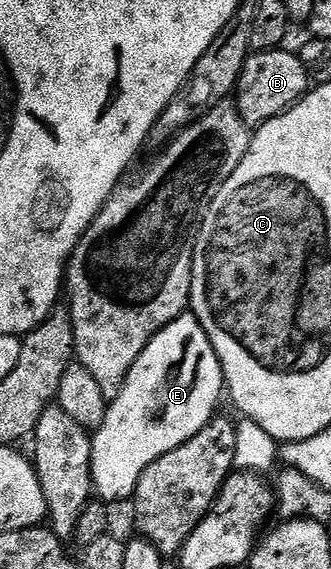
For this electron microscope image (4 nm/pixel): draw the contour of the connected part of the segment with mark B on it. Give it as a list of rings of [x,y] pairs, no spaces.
[[[288,47],[271,49],[270,51],[251,52],[246,59],[246,63],[242,67],[242,75],[238,75],[238,83],[234,90],[234,104],[238,115],[242,119],[242,123],[248,125],[249,130],[255,131],[264,125],[270,119],[274,119],[278,115],[282,115],[290,107],[294,107],[304,98],[305,93],[310,88],[308,80],[308,72],[306,67],[302,67],[302,59],[299,52],[288,50]]]

